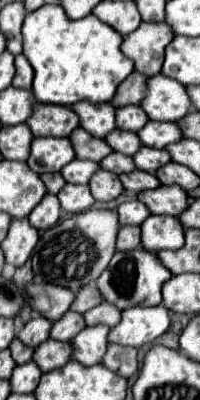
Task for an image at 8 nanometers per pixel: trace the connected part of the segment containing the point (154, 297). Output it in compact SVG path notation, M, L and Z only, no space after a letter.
M137 247L133 251L117 251L109 263L109 267L97 277L97 289L101 297L115 305L117 309L129 309L135 305L159 305L161 303L161 287L163 283L171 279L171 271L159 263L159 257L155 253L145 251L143 247Z

